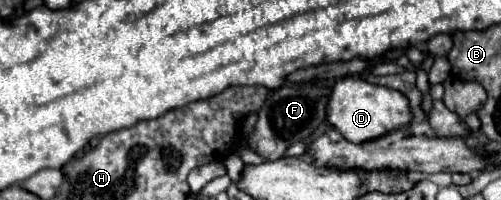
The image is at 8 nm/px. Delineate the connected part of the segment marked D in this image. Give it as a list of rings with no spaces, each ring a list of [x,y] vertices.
[[[345,76],[335,82],[333,94],[329,96],[329,110],[325,116],[325,122],[331,128],[339,130],[343,134],[343,138],[353,144],[361,144],[361,142],[379,138],[383,134],[391,132],[393,128],[411,130],[411,120],[413,120],[413,116],[409,110],[409,102],[401,92],[385,88],[385,86],[369,84],[369,82],[365,82],[361,78],[353,78],[353,76]]]

